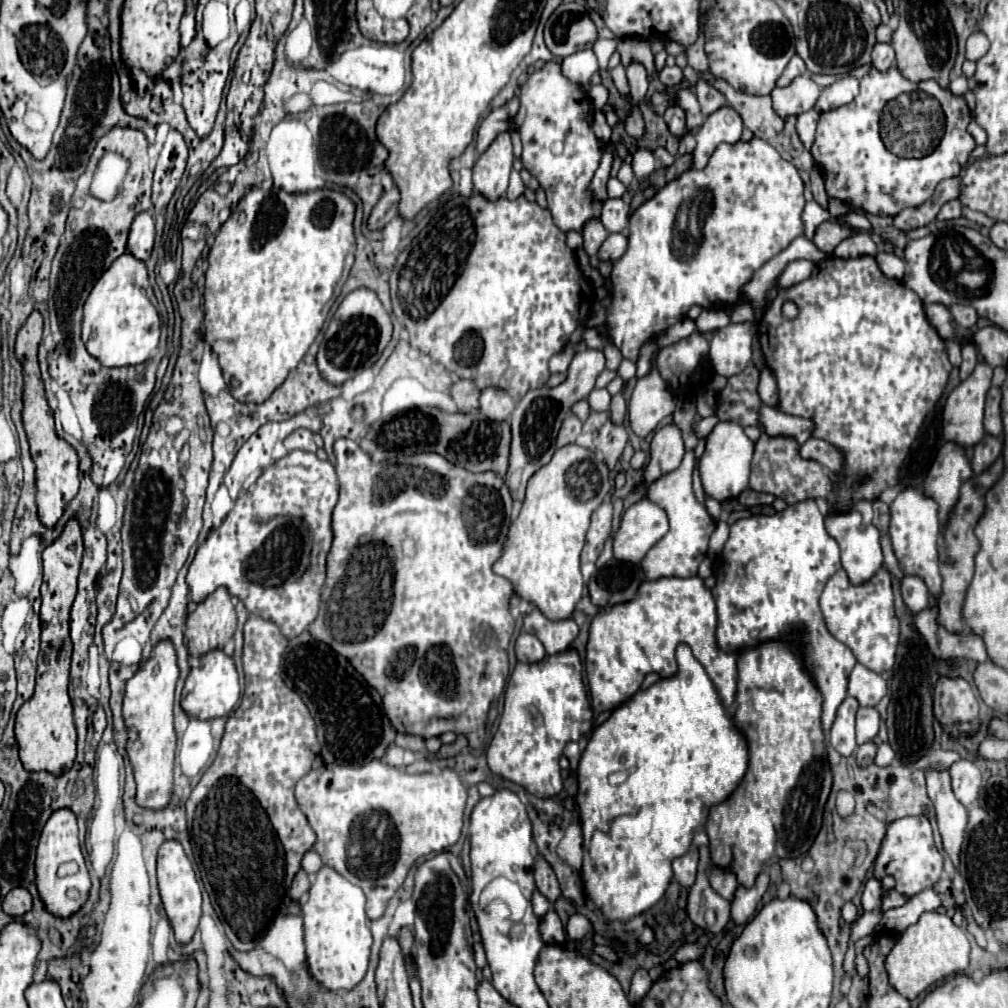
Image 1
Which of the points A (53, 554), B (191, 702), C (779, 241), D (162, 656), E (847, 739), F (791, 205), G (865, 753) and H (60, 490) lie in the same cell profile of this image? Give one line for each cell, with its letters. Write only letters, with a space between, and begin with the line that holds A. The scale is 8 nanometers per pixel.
A
B
C F
D
E
G
H

